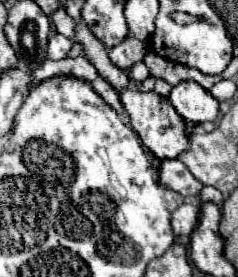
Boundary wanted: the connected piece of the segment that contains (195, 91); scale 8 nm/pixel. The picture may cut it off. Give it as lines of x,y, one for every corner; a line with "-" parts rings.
182,82
174,86
168,100
186,122
214,122
218,116
218,100
196,82

